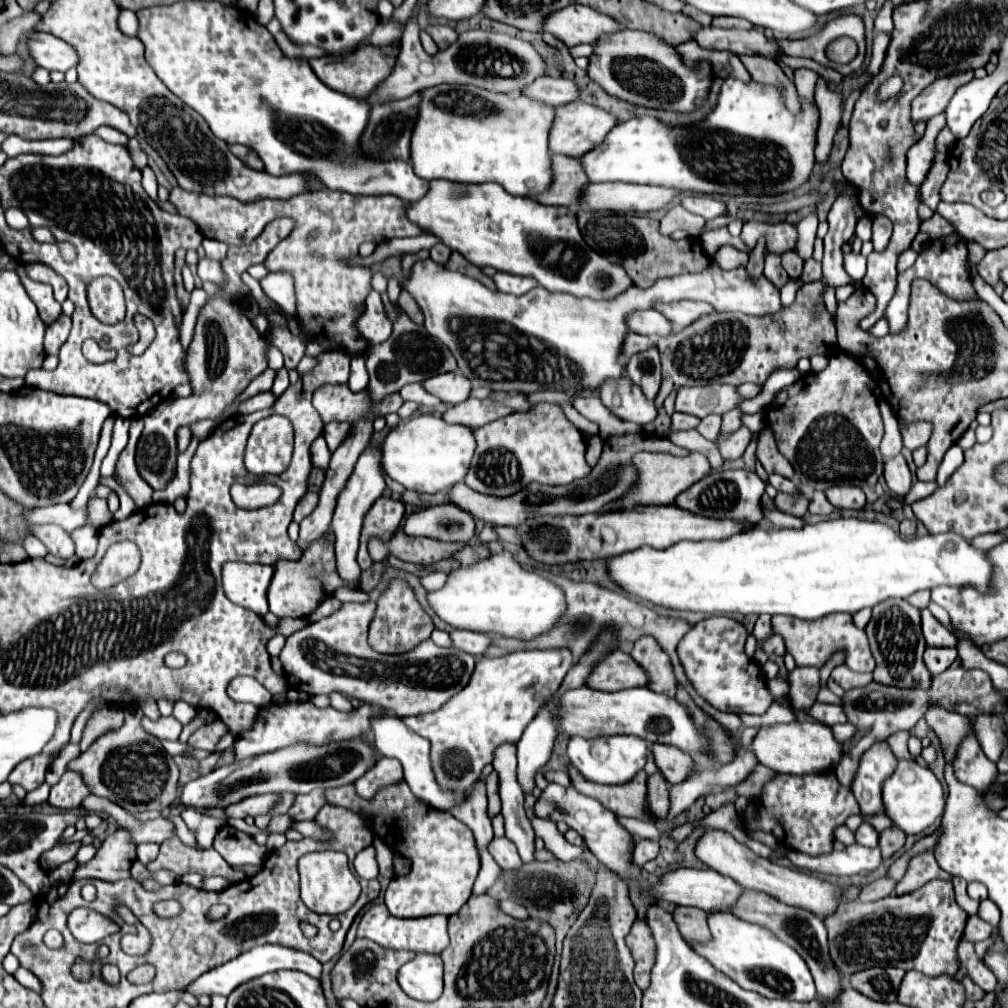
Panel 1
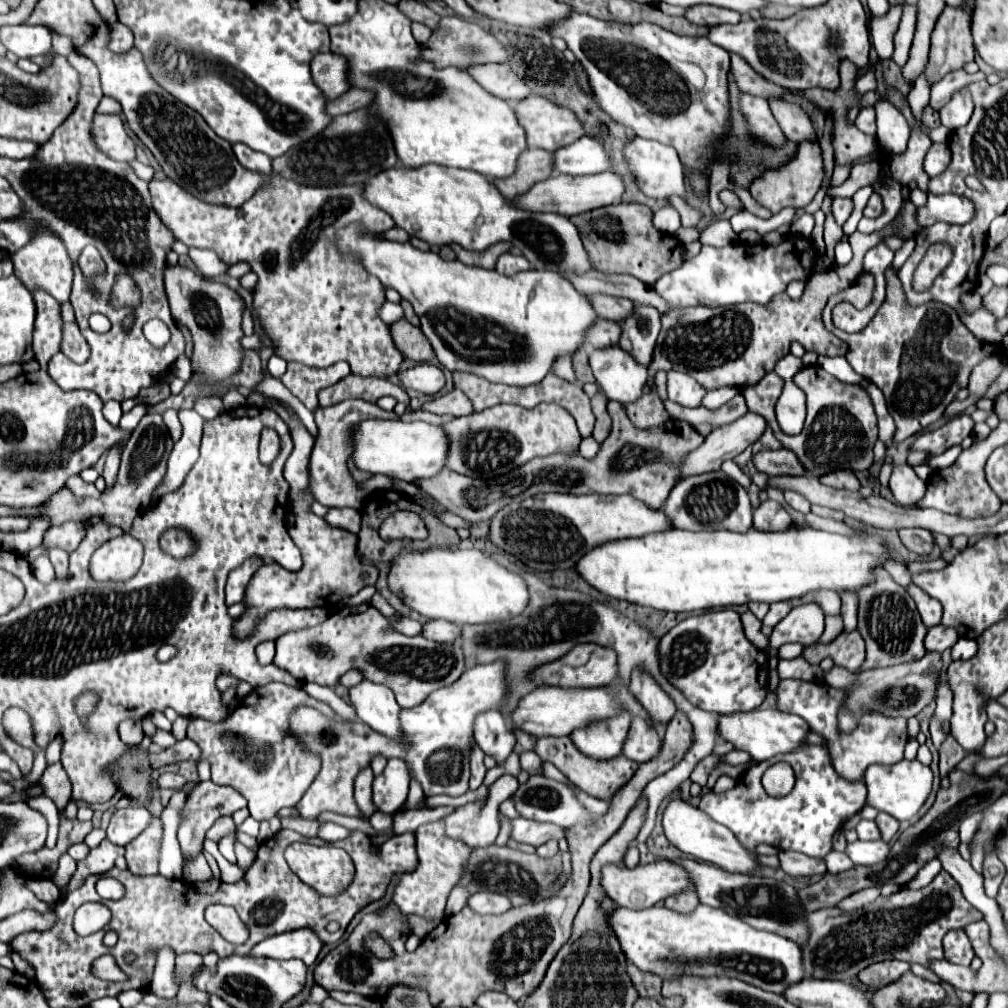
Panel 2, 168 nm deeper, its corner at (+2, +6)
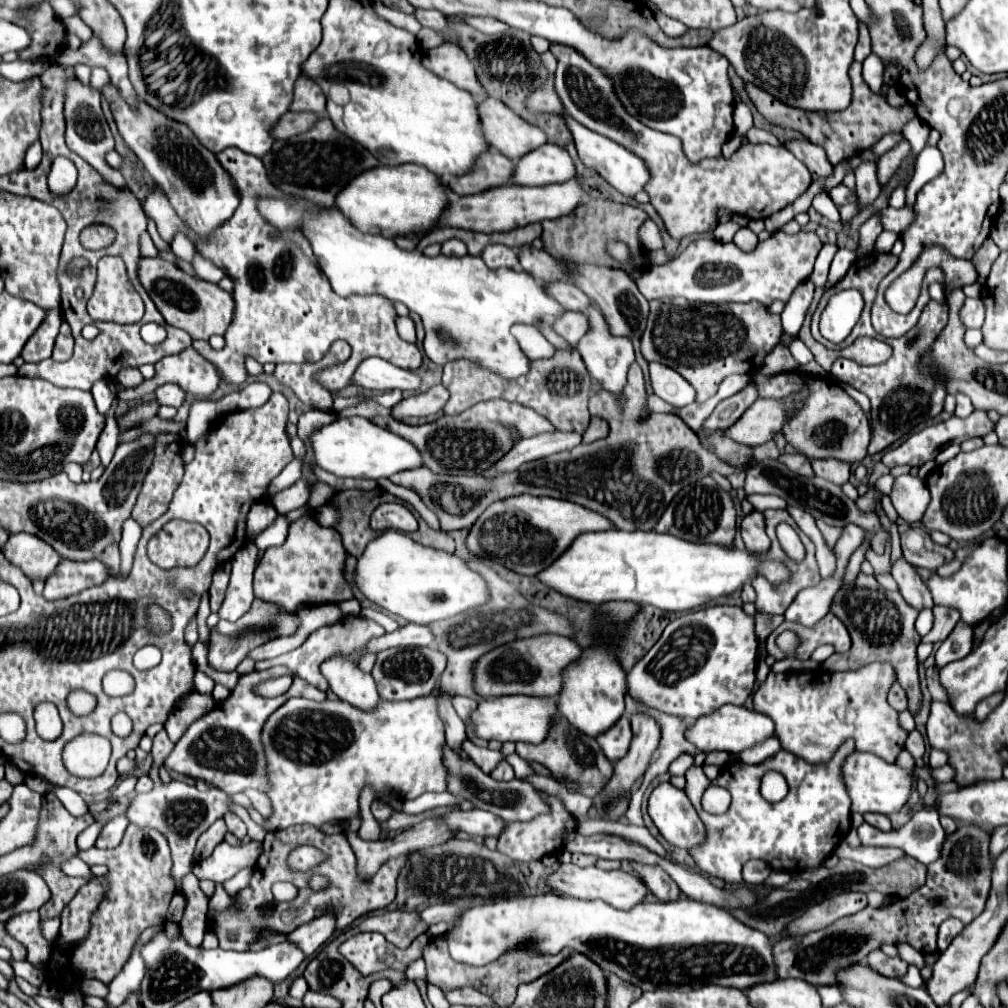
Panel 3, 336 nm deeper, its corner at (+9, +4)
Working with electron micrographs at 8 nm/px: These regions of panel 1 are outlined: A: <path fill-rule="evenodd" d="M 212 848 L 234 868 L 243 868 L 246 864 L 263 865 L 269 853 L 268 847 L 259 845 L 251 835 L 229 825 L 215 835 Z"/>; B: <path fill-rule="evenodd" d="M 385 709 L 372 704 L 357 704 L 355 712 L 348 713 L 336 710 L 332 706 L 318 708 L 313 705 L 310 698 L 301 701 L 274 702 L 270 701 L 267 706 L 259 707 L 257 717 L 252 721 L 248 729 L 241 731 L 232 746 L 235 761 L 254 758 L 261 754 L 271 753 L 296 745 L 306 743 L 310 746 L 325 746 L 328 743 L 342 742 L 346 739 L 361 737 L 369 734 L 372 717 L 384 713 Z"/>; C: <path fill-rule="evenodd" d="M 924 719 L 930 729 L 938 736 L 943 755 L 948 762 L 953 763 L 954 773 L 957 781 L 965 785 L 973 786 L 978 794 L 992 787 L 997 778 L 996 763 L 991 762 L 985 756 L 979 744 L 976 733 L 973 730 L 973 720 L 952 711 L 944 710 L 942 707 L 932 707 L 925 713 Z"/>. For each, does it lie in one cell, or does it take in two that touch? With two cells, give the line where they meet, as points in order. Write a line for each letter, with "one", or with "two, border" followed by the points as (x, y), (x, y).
A: one
B: one
C: two, border (972, 729), (959, 743), (953, 762)

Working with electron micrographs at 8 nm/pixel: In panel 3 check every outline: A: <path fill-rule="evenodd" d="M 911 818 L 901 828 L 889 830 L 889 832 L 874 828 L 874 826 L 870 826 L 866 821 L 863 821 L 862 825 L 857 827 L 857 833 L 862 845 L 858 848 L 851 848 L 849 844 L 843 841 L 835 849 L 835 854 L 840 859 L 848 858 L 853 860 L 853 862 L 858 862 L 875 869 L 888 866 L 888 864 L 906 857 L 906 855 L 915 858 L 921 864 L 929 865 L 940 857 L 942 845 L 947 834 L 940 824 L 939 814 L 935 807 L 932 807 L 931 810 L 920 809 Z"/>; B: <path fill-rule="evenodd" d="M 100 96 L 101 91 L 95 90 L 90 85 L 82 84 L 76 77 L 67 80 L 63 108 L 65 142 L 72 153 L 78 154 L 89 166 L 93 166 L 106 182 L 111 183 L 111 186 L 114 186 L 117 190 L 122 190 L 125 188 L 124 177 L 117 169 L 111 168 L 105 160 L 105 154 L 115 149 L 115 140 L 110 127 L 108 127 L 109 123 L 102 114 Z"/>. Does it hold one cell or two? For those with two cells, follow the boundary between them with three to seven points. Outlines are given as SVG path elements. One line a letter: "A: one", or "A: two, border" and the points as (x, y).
A: two, border (862, 845), (899, 847), (907, 854)
B: one

